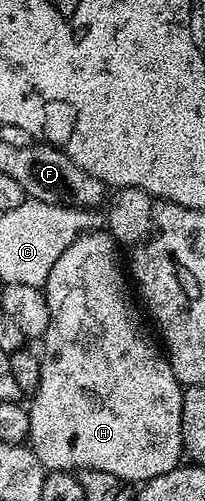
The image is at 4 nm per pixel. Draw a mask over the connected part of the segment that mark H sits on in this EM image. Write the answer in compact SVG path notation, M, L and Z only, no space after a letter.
M93 230L80 234L77 240L73 240L73 244L69 244L69 248L65 248L65 252L61 252L57 264L53 264L53 268L47 277L45 293L49 304L49 312L51 313L51 323L41 339L41 345L43 345L39 363L41 380L39 381L39 387L33 392L32 398L35 399L32 400L31 406L29 405L29 432L27 438L31 450L37 456L37 460L41 460L44 471L69 470L78 472L80 470L96 470L97 472L109 472L109 476L117 476L121 481L128 484L142 484L151 478L165 476L165 472L175 469L184 457L181 408L183 407L185 387L177 380L171 363L161 353L160 347L158 345L155 347L151 343L151 338L147 335L142 320L139 319L140 307L137 305L136 299L133 297L132 287L129 285L129 278L125 273L124 263L121 261L120 247L110 233L103 231L102 234L99 230Z

